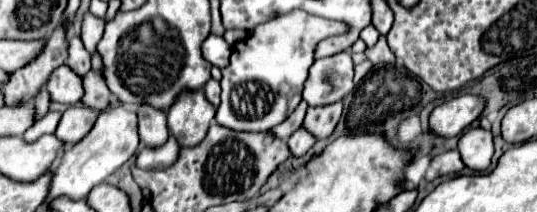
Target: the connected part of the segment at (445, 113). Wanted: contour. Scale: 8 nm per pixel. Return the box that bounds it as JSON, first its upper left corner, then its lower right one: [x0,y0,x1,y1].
[429,94,483,138]

